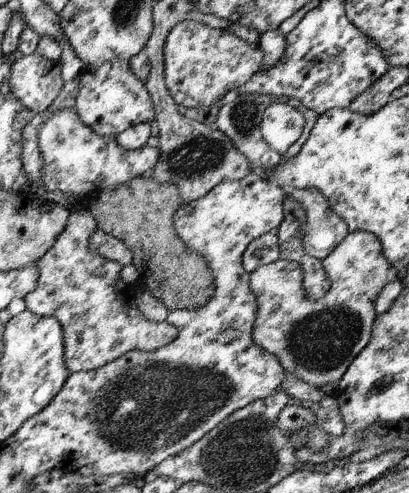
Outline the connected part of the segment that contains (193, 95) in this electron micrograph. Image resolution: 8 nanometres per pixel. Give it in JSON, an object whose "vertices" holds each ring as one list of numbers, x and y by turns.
{"vertices":[[193,20,178,23,168,33,163,51,165,85,179,108,202,110,212,106,230,90,239,90,263,63,263,52,258,45,242,41,228,29,212,28]]}

